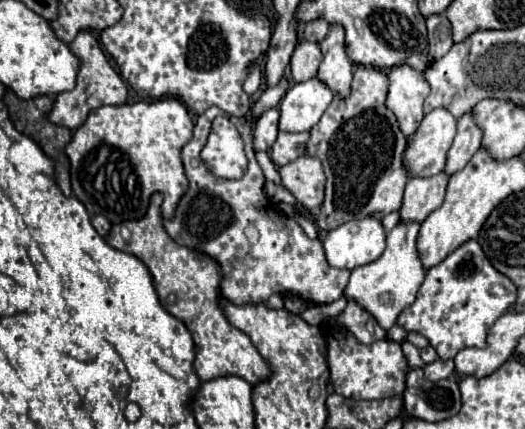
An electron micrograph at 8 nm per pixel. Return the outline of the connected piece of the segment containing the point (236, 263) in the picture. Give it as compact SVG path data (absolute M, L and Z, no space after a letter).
M210 107L202 113L194 125L192 141L182 149L182 161L186 167L186 177L190 181L190 189L182 197L174 219L164 221L168 235L178 243L190 249L210 255L218 261L222 269L222 285L220 297L234 305L258 305L268 301L270 295L294 293L300 299L326 305L344 295L348 285L350 269L334 269L328 265L322 241L308 239L302 227L282 215L274 203L270 203L264 193L264 173L254 157L252 149L252 119L250 117L234 117L226 115L242 135L246 143L248 155L248 171L238 181L226 181L214 177L200 159L200 151L206 145L212 121L218 115L226 115L218 107Z

